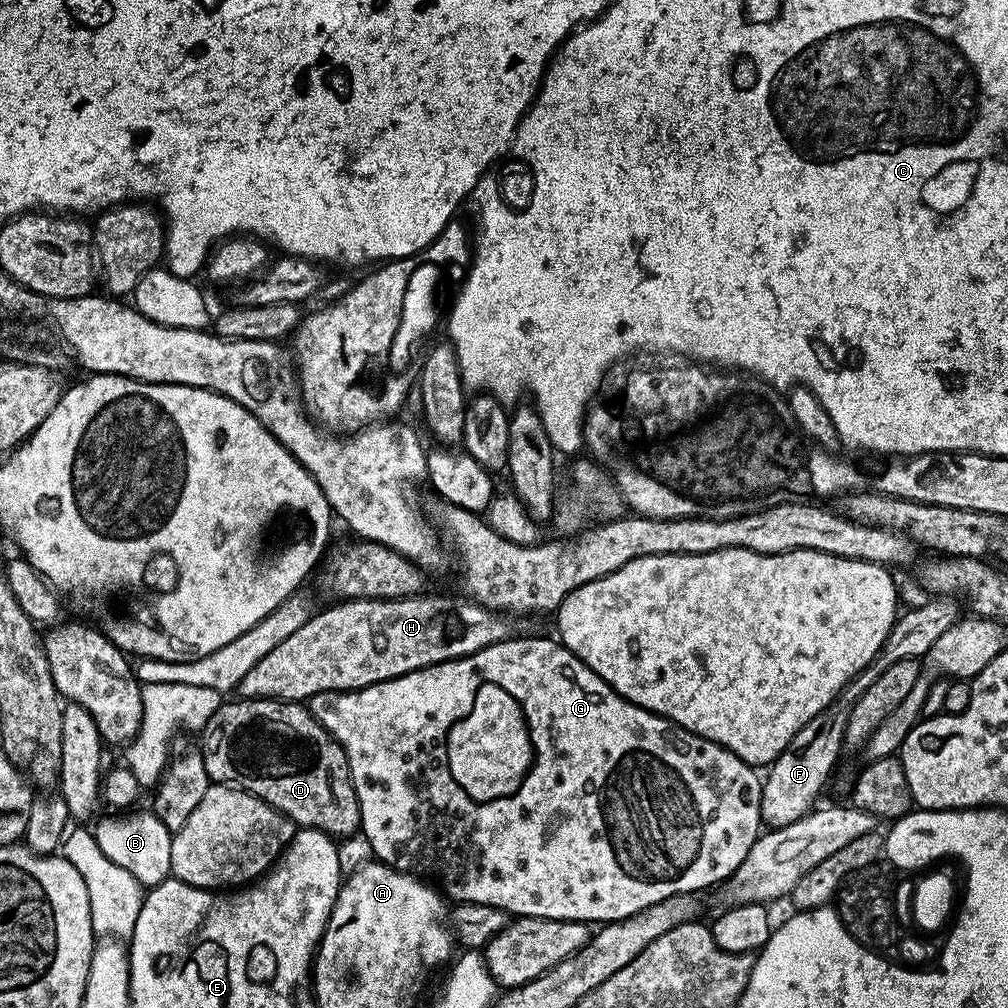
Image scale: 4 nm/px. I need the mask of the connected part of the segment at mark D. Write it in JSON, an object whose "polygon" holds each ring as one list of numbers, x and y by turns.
{"polygon":[[240,698,238,702,221,703,218,711,211,716,210,722,202,730,204,736,204,744,201,745,201,752,206,762,206,770,209,779,213,783,227,783,232,786,240,787,244,792,254,794,258,798,262,798,270,806,274,806,282,814,286,814,292,819,293,824,300,828,317,828,320,832,324,832,333,838,343,838,346,836,355,836,360,832,360,807,358,806,358,798,356,791,352,785,352,775,348,769,348,759,342,750,342,746,334,737,314,719,307,707,300,702,285,702,283,700,253,700,251,698]]}

